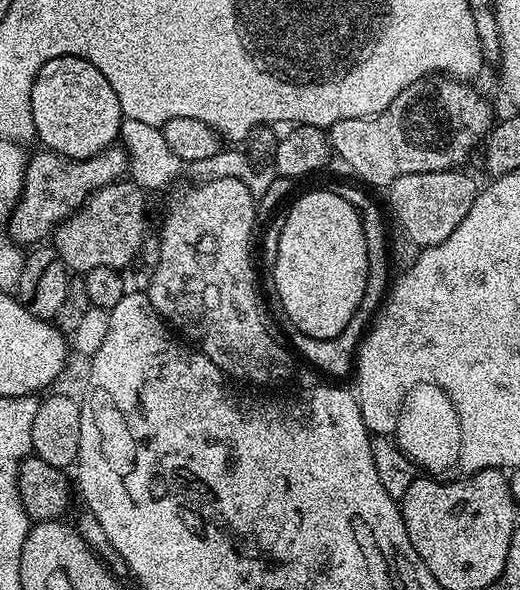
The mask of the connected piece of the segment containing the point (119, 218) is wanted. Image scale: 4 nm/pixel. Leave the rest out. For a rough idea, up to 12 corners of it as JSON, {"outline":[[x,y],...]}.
{"outline":[[106,185],[54,232],[69,272],[123,272],[145,192]]}

